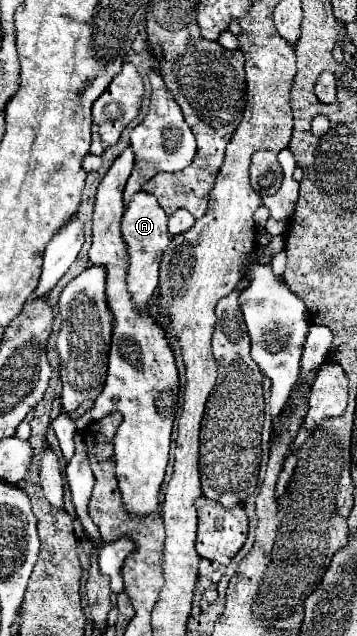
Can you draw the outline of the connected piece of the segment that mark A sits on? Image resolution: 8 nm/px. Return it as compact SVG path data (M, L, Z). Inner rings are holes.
M140 190L132 196L130 204L126 206L124 218L122 218L122 236L128 244L128 256L130 256L130 266L128 266L128 290L132 296L132 302L138 310L140 316L146 314L148 304L152 300L152 294L158 284L158 262L164 252L164 248L170 242L170 234L166 228L168 216L156 202L154 194L148 194L146 190Z

